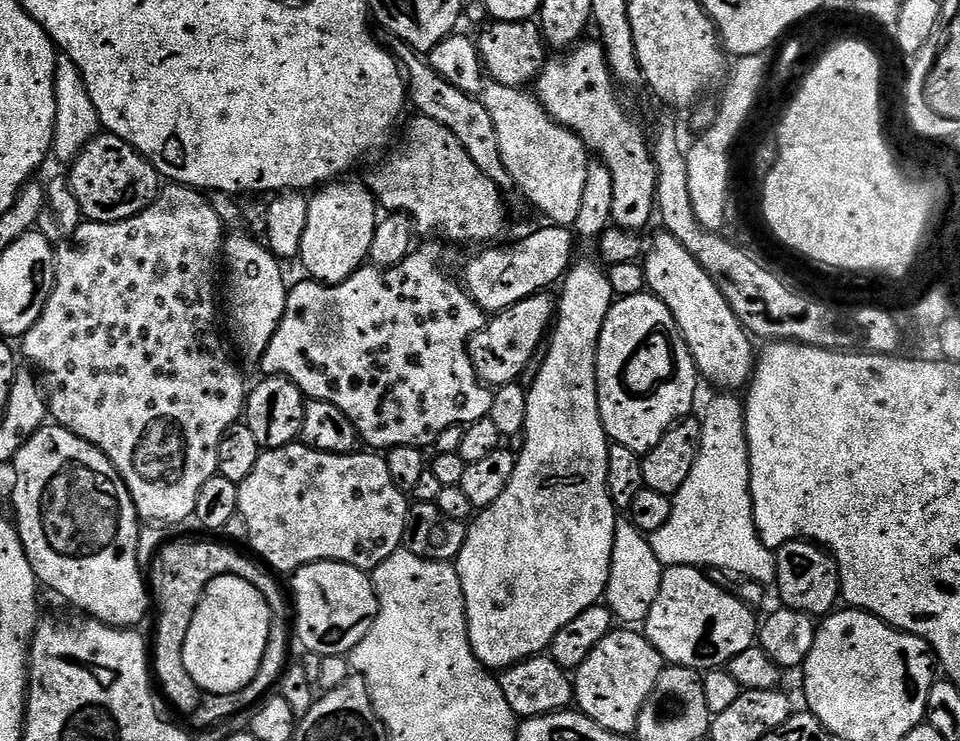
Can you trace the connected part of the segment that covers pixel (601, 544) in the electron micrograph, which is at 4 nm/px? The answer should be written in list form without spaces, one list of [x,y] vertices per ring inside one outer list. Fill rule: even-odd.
[[[577,259],[568,269],[568,275],[564,277],[562,287],[559,289],[561,292],[560,296],[558,295],[558,311],[554,317],[554,327],[551,329],[546,351],[543,353],[544,361],[542,361],[542,356],[539,361],[540,369],[536,372],[536,381],[533,382],[532,388],[530,384],[527,389],[528,405],[526,406],[526,422],[522,433],[524,449],[519,449],[514,478],[510,478],[510,486],[506,486],[506,490],[502,490],[502,494],[498,494],[497,500],[489,508],[481,508],[475,513],[474,519],[468,524],[466,542],[462,546],[460,555],[454,561],[456,573],[462,582],[470,646],[474,650],[478,662],[482,662],[484,667],[489,670],[512,668],[518,662],[530,660],[534,656],[541,655],[545,650],[551,649],[554,634],[558,634],[558,630],[562,630],[562,626],[566,626],[566,622],[574,622],[574,618],[578,618],[578,614],[582,614],[582,610],[601,603],[606,596],[610,562],[614,550],[614,534],[618,523],[618,509],[612,504],[608,489],[608,446],[610,441],[604,433],[602,418],[598,410],[596,351],[602,334],[602,326],[614,303],[614,293],[612,283],[608,281],[607,271],[595,259],[593,260]]]

